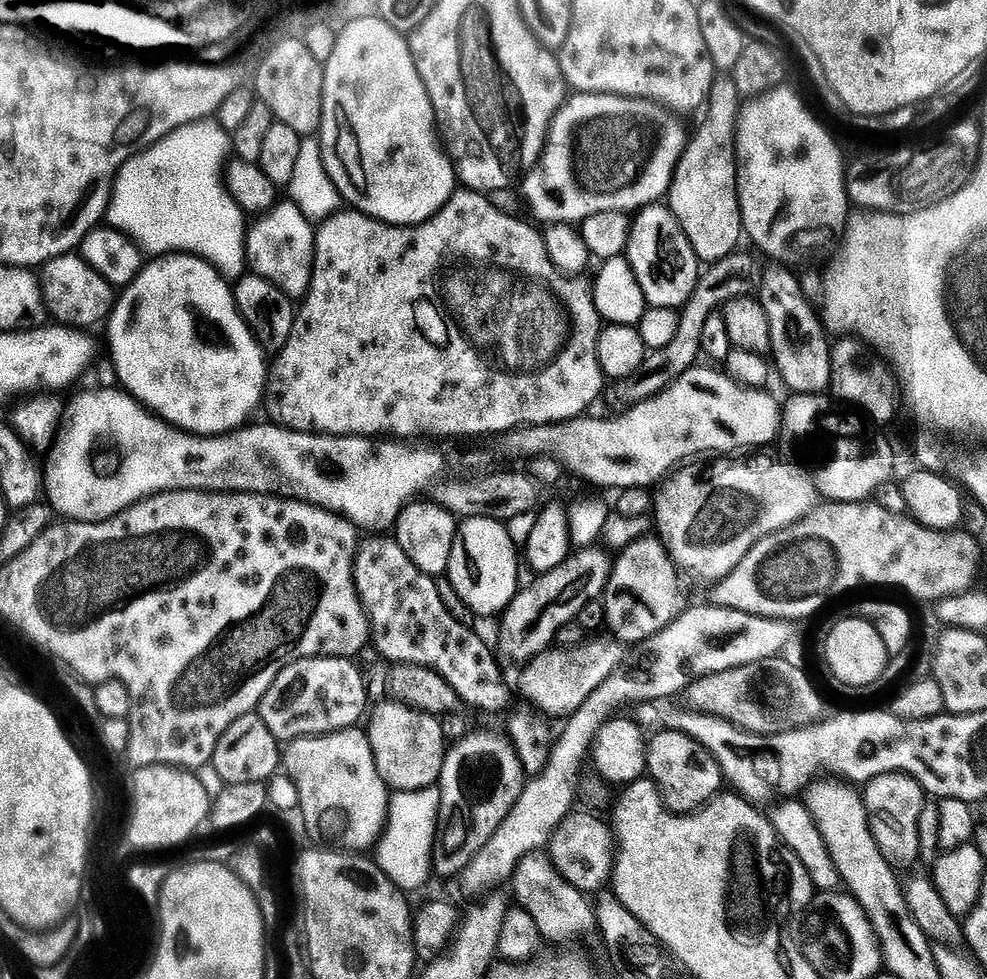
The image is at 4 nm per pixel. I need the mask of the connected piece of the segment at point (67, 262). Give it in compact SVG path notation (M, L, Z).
M79 254L59 256L43 265L39 277L40 290L44 293L44 307L53 316L53 321L64 326L81 326L90 324L103 325L112 315L116 306L118 292L98 270L94 270Z

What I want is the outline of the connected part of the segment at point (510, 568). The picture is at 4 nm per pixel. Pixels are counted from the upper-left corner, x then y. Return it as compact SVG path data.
M473 516L465 519L456 530L446 575L454 590L462 594L462 602L480 618L498 615L508 603L517 599L520 564L516 561L516 544L504 528L507 527L499 520Z

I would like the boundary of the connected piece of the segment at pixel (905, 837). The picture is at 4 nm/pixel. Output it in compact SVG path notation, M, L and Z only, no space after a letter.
M887 772L878 774L863 785L862 795L870 834L874 834L878 850L882 850L882 858L886 858L889 866L897 870L917 863L920 860L918 818L922 818L922 806L926 799L924 787L913 776L907 776L904 772Z

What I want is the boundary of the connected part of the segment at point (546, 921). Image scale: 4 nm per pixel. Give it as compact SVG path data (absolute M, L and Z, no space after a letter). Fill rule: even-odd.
M544 854L523 856L516 873L512 875L510 888L516 891L515 903L530 914L536 924L536 931L548 940L572 940L598 924L598 917L589 897L576 889L567 880L555 863ZM589 900L589 904L588 904Z

